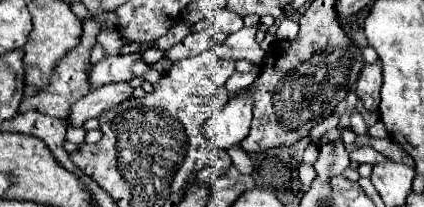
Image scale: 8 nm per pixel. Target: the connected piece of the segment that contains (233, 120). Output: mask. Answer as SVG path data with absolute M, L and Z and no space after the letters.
M237 96L231 98L221 108L221 114L217 118L213 118L203 126L203 134L217 150L229 150L247 136L249 124L251 124L251 98Z

